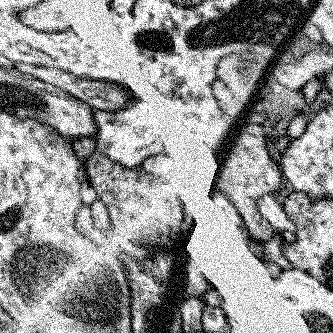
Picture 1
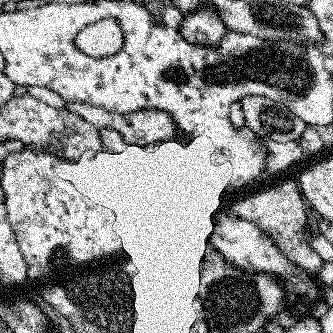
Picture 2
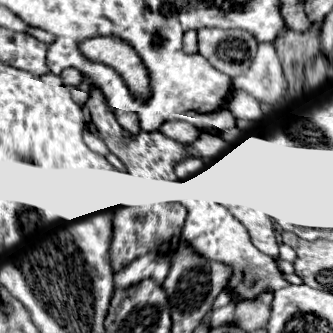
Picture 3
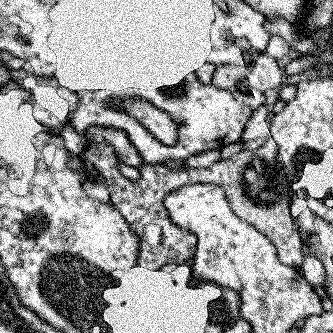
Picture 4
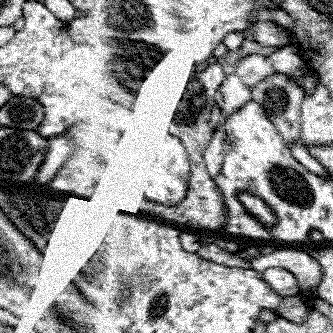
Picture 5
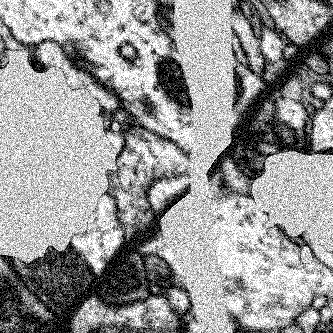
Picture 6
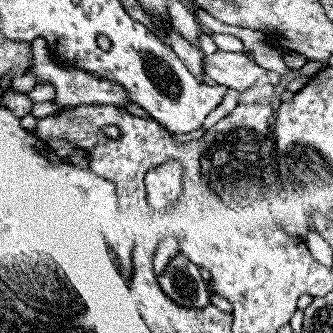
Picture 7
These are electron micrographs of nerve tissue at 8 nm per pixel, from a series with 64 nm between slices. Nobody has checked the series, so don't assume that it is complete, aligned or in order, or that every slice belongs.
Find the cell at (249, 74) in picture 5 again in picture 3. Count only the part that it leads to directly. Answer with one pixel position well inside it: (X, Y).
(267, 78)

